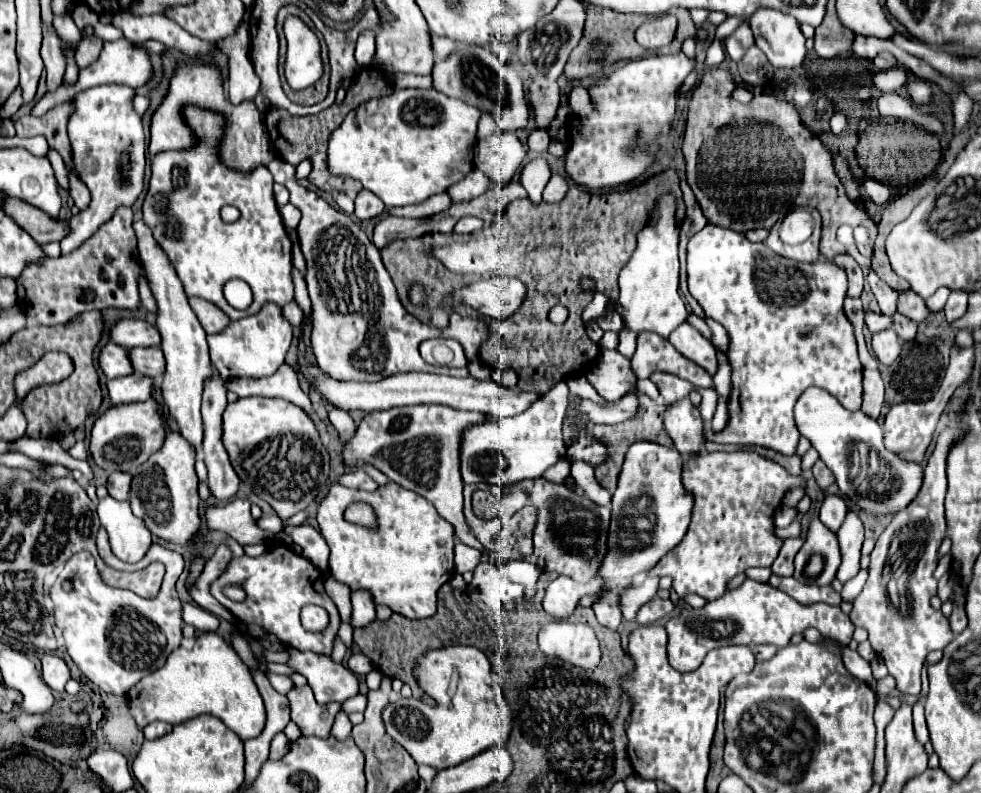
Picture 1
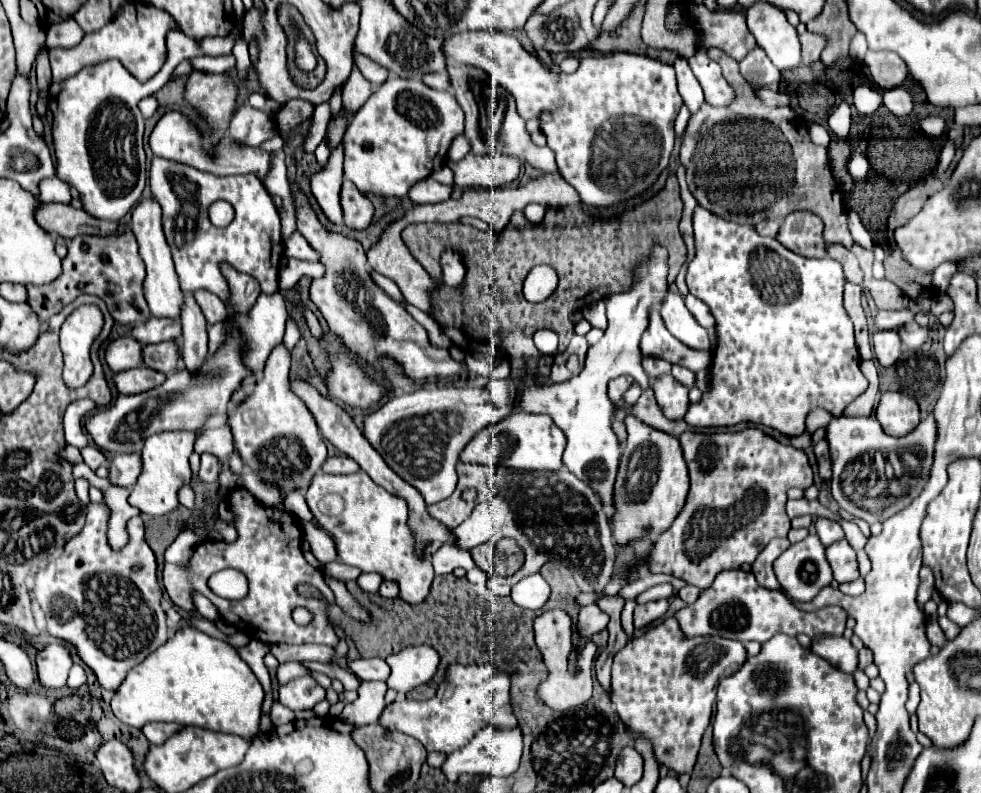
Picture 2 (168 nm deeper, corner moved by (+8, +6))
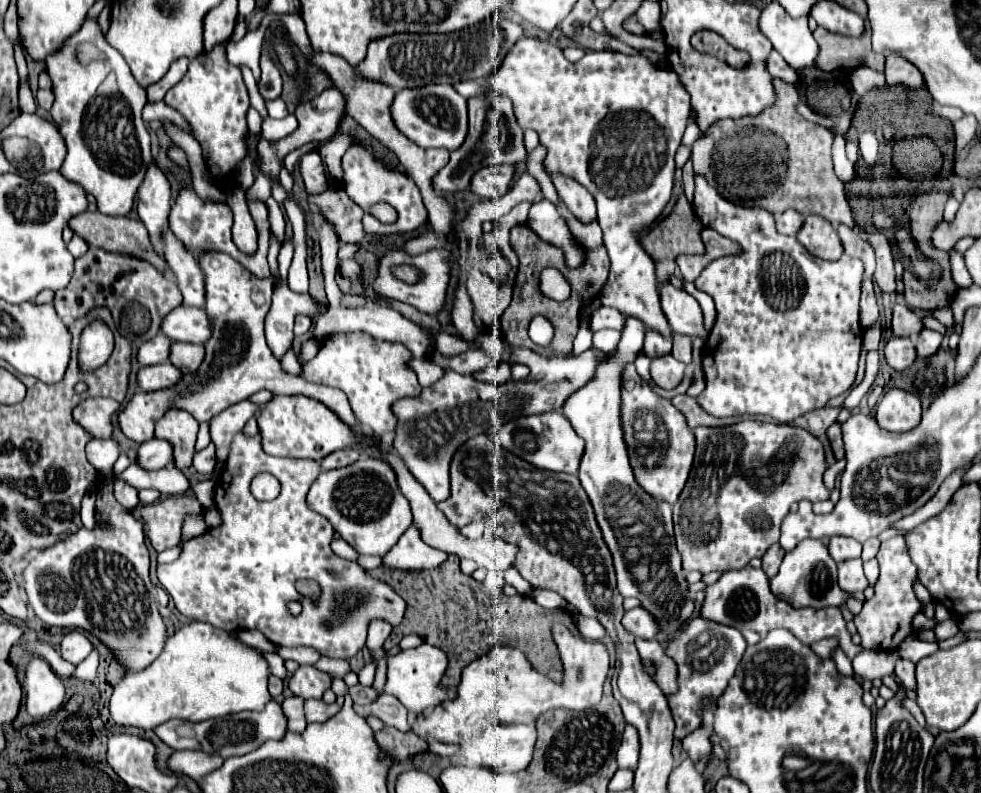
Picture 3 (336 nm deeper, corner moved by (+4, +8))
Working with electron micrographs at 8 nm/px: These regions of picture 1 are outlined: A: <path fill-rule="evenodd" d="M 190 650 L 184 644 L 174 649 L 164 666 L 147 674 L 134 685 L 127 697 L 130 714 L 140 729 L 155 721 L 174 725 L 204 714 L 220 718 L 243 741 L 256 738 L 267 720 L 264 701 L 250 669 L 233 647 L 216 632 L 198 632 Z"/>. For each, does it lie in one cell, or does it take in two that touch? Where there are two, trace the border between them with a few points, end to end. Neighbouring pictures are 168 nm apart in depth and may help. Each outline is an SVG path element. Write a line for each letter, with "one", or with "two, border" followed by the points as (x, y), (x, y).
A: one

